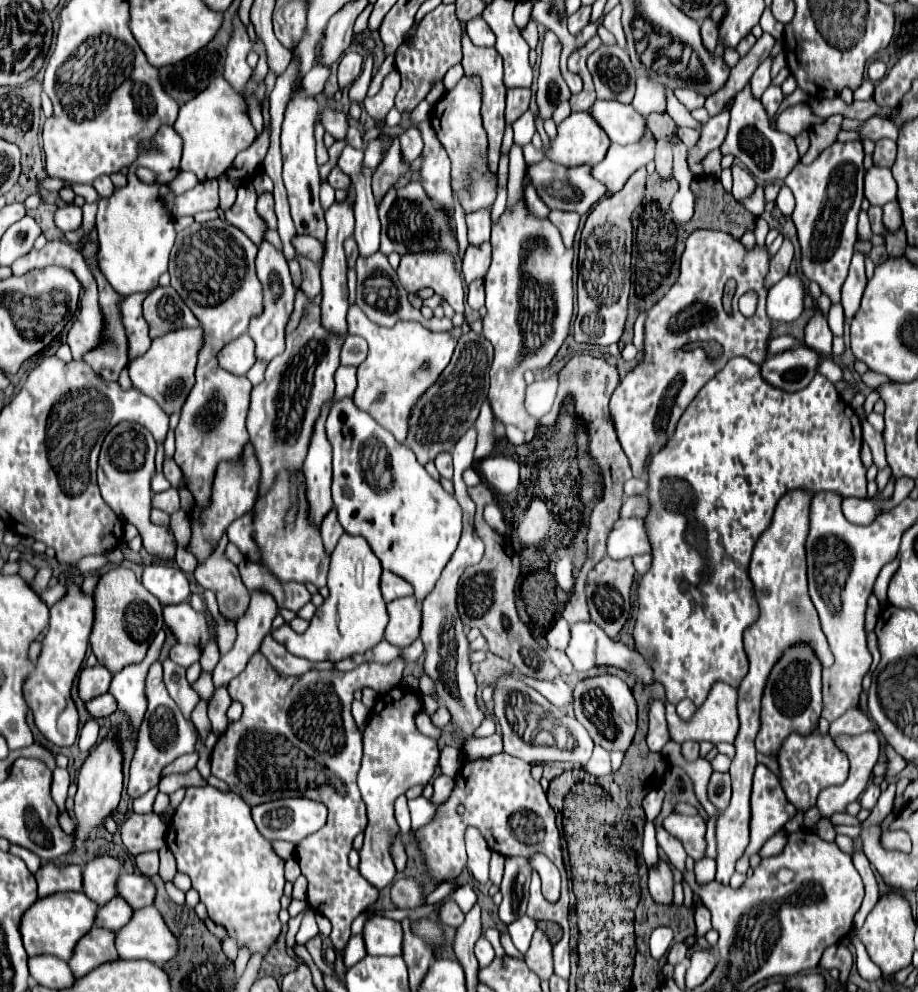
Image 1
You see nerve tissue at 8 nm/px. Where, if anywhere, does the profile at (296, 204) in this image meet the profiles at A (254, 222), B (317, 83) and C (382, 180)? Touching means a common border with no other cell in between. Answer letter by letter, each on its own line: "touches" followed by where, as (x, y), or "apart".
A: apart
B: touches (304, 92)
C: apart

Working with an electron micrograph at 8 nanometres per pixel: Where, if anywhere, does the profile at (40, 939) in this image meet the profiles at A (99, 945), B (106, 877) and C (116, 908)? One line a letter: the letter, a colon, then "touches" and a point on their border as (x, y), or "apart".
A: touches (77, 941)
B: touches (89, 898)
C: touches (94, 915)

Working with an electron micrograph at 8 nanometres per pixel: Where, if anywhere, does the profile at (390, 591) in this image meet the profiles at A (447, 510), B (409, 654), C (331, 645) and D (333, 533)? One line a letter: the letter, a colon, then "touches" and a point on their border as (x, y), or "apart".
A: touches (401, 578)
B: apart
C: touches (380, 589)
D: apart

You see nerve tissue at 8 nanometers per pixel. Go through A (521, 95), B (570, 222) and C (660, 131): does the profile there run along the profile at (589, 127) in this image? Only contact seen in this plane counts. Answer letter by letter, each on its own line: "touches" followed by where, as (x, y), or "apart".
A: apart
B: apart
C: apart

